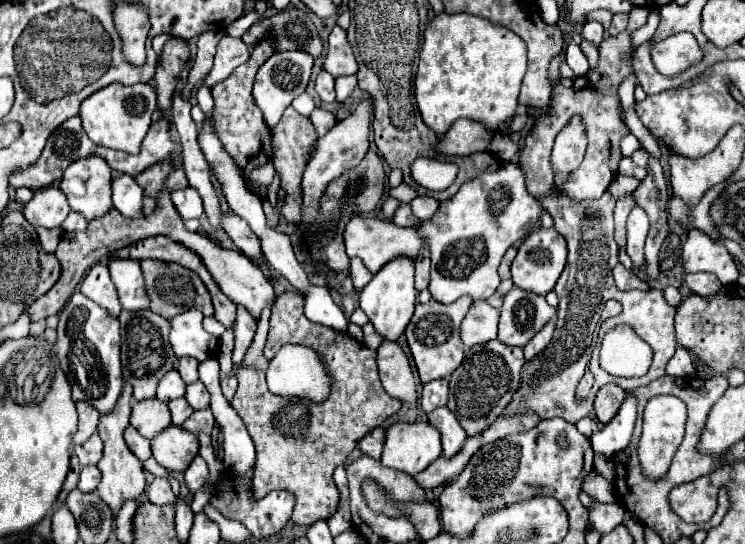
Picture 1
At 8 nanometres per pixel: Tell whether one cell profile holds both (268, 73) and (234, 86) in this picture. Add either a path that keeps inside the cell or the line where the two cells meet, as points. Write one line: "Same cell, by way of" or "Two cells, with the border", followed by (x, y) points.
Two cells, with the border (271, 130), (265, 125), (261, 110), (255, 103), (252, 88), (254, 87), (254, 80), (259, 67), (276, 52)

